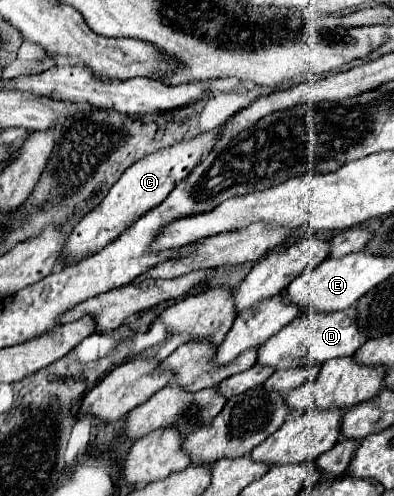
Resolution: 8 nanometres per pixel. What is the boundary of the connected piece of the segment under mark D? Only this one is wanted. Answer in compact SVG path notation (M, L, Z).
M355 307L331 315L317 315L313 311L309 315L297 315L287 327L283 327L277 335L273 335L269 343L259 347L257 365L267 365L279 371L291 367L309 367L337 357L351 357L365 343L365 335L357 331L355 321L357 321Z

